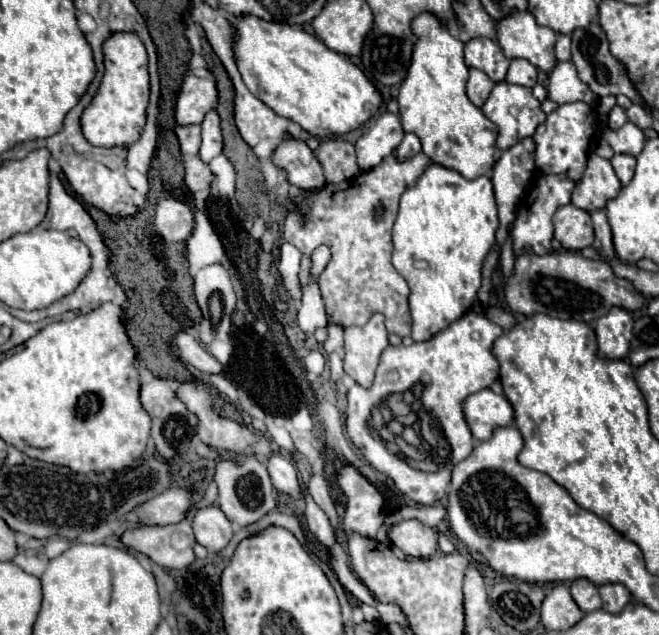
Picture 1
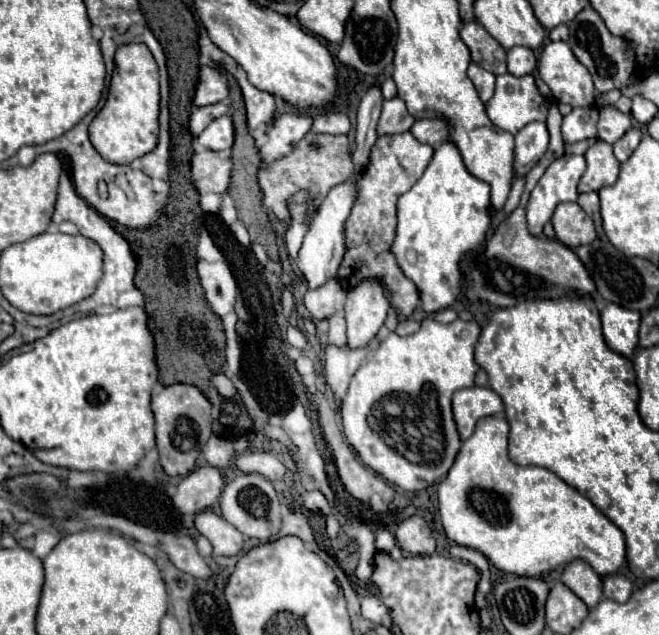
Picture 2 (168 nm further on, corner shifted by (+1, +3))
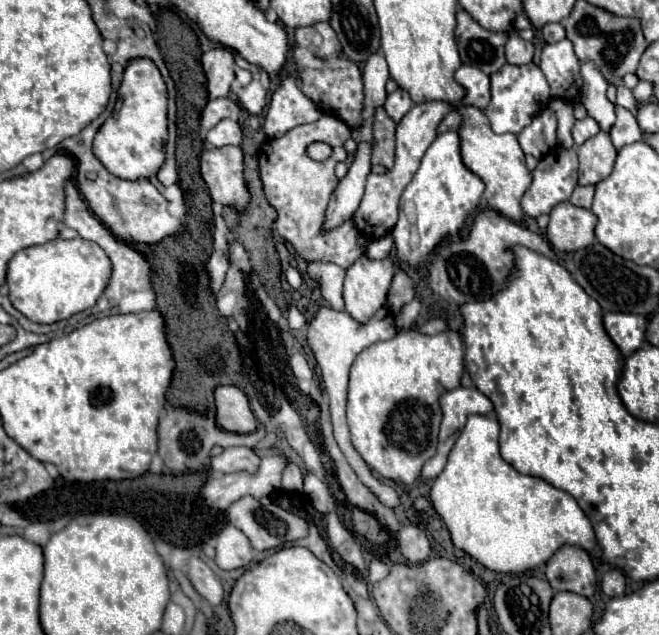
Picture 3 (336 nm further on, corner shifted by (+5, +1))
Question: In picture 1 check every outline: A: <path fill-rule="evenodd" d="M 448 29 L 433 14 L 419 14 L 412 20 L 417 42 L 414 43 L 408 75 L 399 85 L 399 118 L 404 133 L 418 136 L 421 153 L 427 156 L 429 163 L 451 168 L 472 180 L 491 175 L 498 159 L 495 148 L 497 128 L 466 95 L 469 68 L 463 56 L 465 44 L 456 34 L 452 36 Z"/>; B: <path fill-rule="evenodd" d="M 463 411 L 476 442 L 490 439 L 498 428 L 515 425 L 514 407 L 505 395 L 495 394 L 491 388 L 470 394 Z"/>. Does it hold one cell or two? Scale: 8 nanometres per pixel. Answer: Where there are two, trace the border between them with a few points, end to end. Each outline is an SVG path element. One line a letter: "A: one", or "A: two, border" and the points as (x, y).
A: one
B: one

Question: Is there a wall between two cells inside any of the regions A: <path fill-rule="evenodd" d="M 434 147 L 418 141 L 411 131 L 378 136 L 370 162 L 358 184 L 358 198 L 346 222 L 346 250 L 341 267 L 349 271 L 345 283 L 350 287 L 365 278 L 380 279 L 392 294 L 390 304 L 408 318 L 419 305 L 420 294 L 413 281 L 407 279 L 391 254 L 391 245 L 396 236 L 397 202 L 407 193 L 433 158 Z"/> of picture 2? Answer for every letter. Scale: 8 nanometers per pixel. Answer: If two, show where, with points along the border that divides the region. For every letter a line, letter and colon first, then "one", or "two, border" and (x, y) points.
A: one

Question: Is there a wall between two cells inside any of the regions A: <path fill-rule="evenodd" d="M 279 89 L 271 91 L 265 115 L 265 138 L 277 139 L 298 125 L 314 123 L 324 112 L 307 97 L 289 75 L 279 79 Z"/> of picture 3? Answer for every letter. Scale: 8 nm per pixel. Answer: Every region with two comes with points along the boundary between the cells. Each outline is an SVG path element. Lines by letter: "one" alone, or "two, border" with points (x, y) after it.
A: one

